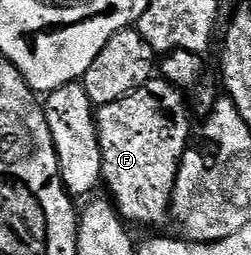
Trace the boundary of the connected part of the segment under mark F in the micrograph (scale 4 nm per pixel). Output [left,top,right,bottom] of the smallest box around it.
[96,86,192,226]

